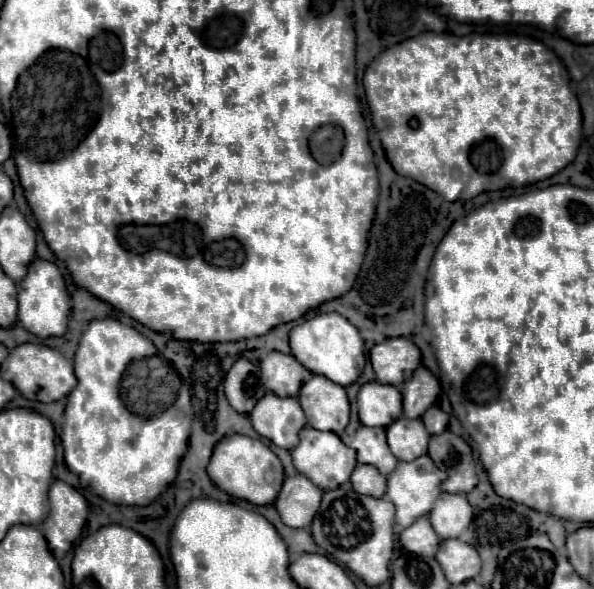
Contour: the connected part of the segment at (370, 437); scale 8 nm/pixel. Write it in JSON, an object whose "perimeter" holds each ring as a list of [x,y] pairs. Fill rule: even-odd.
{"perimeter":[[[359,427],[353,435],[351,447],[357,451],[359,463],[375,465],[383,475],[389,475],[397,467],[397,459],[391,455],[383,427]]]}

